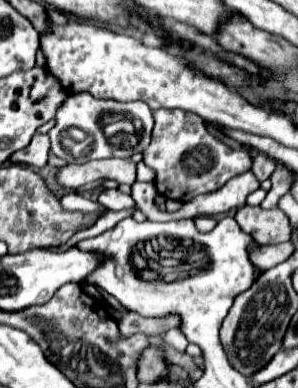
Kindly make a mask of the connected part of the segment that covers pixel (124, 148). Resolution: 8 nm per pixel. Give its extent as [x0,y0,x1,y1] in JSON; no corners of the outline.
[49,93,153,165]

